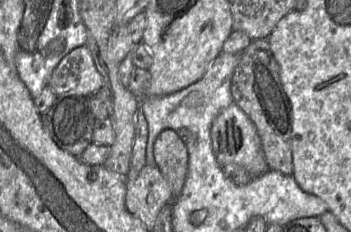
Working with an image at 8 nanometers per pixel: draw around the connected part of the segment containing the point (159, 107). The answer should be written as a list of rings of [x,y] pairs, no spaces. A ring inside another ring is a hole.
[[[221,52],[209,65],[203,77],[195,83],[177,92],[140,99],[140,109],[143,111],[148,125],[148,140],[146,148],[146,164],[156,165],[153,149],[154,143],[161,131],[172,129],[176,132],[182,128],[190,131],[192,140],[198,140],[201,134],[208,135],[210,124],[224,108],[234,100],[231,93],[231,81],[235,68],[240,62],[241,54]]]

